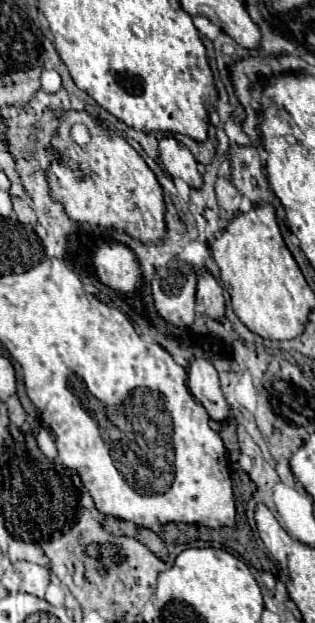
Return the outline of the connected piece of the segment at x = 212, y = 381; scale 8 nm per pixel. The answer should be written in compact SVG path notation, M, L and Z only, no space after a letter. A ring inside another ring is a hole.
M194 360L188 368L188 388L198 402L206 408L210 420L224 422L230 414L226 396L222 394L216 368L208 360Z

